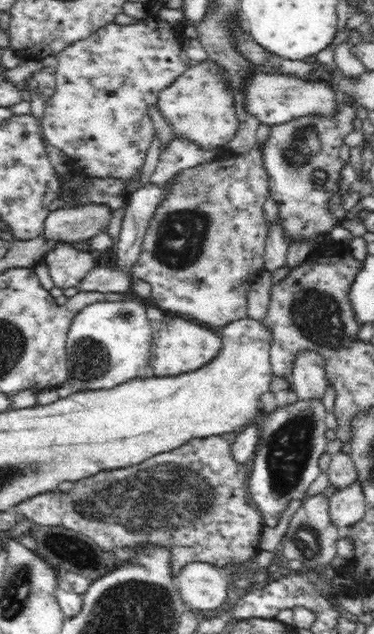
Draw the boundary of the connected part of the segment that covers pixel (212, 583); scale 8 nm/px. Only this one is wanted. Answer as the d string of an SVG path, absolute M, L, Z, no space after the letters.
M191 562L176 577L178 593L187 609L214 611L227 606L233 598L222 568Z

